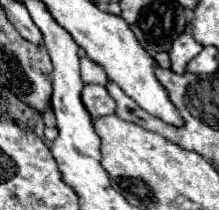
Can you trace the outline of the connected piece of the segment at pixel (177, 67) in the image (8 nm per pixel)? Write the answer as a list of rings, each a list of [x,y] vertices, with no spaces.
[[[182,34],[180,38],[176,38],[176,42],[170,46],[168,54],[170,54],[170,70],[176,74],[182,74],[186,70],[186,64],[202,50],[202,46],[190,36],[190,34]]]

